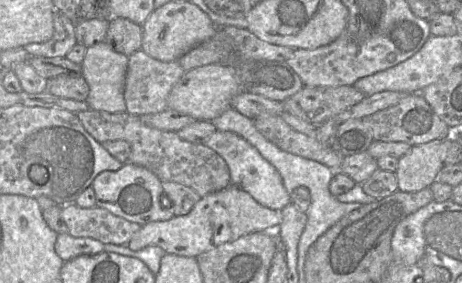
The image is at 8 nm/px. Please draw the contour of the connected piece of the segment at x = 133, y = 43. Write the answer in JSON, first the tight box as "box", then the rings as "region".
{"box":[104,17,142,57],"region":[[[111,17],[108,20],[104,41],[114,51],[128,57],[139,49],[141,50],[142,38],[142,25],[122,17]]]}

